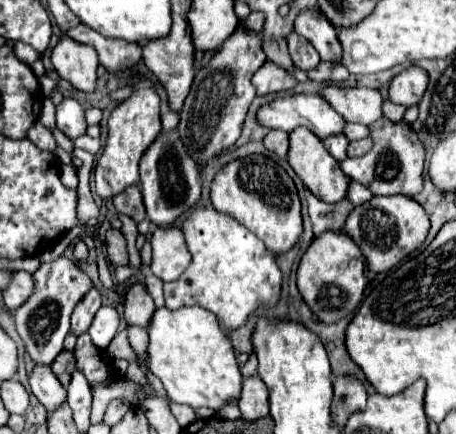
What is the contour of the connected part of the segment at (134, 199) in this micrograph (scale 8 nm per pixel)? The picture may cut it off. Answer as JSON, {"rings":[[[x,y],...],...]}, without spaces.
{"rings":[[[129,187],[121,195],[117,195],[113,199],[113,205],[115,205],[119,215],[127,215],[135,223],[139,223],[139,221],[143,221],[147,217],[145,211],[143,211],[143,199],[139,195],[139,187]]]}

